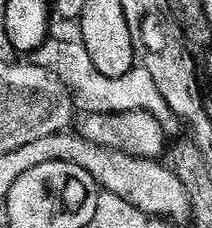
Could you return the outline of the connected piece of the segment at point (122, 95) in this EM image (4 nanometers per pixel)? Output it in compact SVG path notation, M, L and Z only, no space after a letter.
M48 37L47 41L33 51L29 56L30 65L49 72L66 88L76 111L84 110L84 115L120 114L144 110L149 112L158 122L167 124L173 115L165 96L157 89L153 76L142 68L133 68L125 76L110 78L101 76L97 68L93 68L93 60L89 60L89 52L83 47L82 41L66 42L63 38Z

